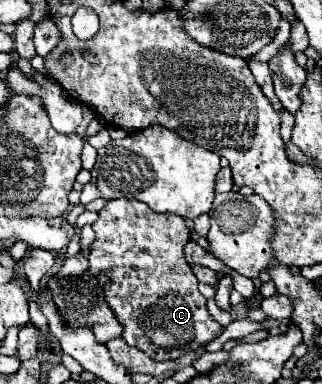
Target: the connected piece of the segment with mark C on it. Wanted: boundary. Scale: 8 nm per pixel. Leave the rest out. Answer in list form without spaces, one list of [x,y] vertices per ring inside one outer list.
[[[118,198],[106,202],[106,206],[98,212],[98,220],[92,224],[92,228],[96,232],[96,240],[90,248],[88,270],[102,286],[104,300],[122,324],[122,336],[130,346],[140,348],[156,362],[166,362],[176,360],[188,352],[196,352],[200,346],[208,344],[222,332],[222,326],[208,312],[206,298],[198,292],[198,278],[194,276],[192,266],[184,256],[190,230],[182,218],[176,214],[158,214],[136,198]]]

